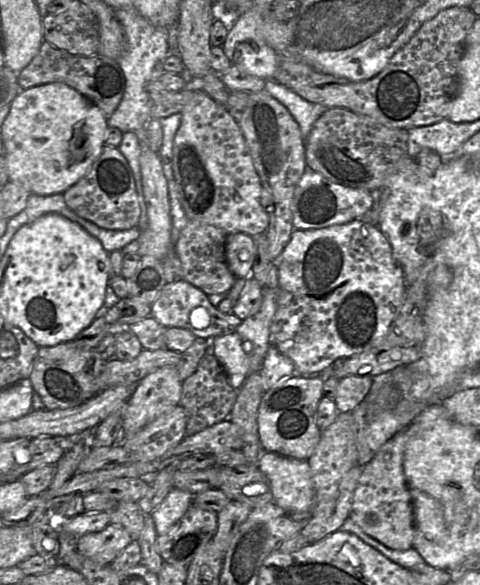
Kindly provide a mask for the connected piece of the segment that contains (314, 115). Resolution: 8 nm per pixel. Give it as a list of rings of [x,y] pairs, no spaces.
[[[273,79],[265,80],[264,90],[288,109],[298,123],[304,138],[310,132],[315,121],[328,109],[321,104],[305,100]]]

